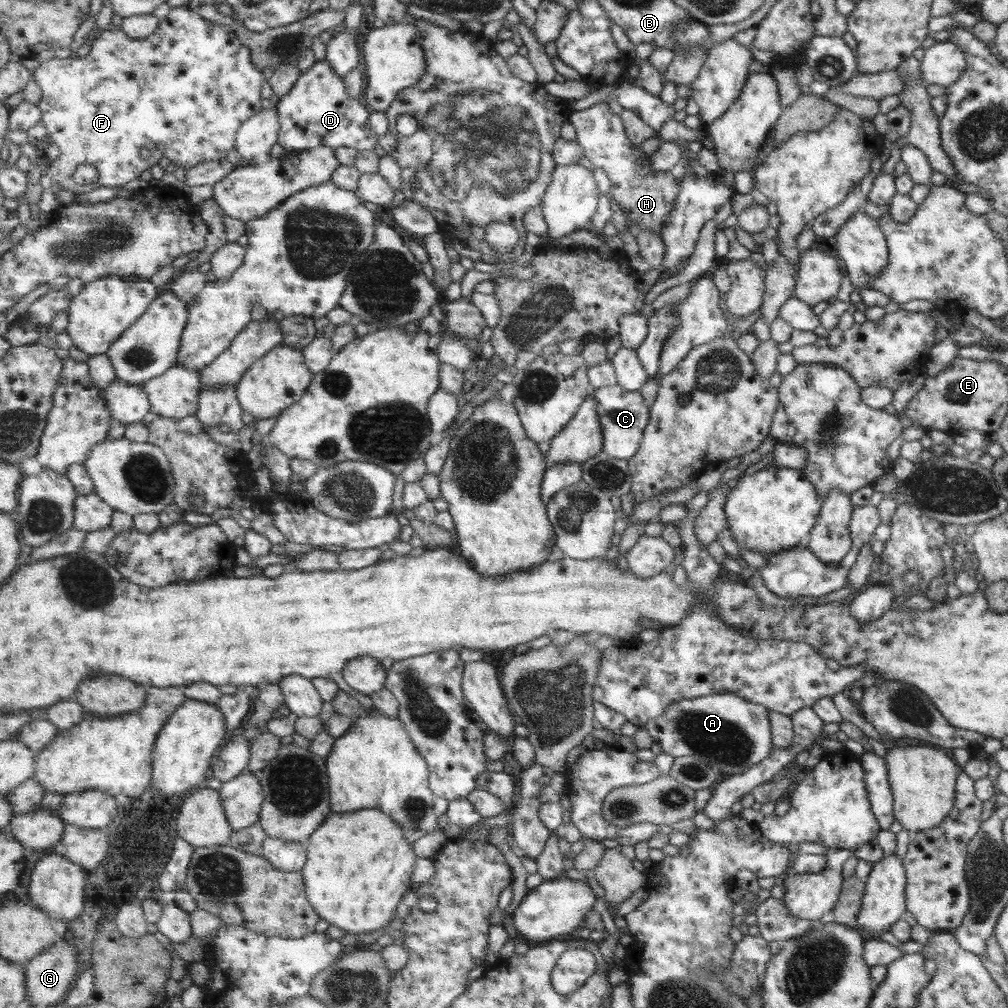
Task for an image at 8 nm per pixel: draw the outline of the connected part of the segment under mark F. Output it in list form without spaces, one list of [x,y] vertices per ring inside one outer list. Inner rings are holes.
[[[187,6],[172,7],[169,14],[164,19],[160,20],[159,28],[153,36],[145,38],[145,40],[133,40],[129,38],[121,26],[114,26],[110,24],[98,37],[94,40],[91,50],[84,57],[71,55],[66,58],[57,58],[40,63],[40,65],[33,72],[33,79],[42,88],[44,96],[42,101],[38,104],[43,111],[43,123],[47,128],[47,134],[51,136],[54,144],[60,149],[59,157],[51,163],[46,163],[45,172],[53,182],[57,182],[59,188],[76,192],[76,194],[83,192],[91,192],[99,186],[107,186],[117,188],[131,182],[131,180],[139,179],[139,176],[159,164],[161,158],[168,158],[175,164],[179,164],[185,170],[189,170],[197,166],[200,162],[206,160],[223,160],[227,158],[227,154],[236,148],[237,131],[240,130],[241,125],[255,116],[261,111],[261,86],[263,86],[263,72],[256,67],[252,60],[252,52],[247,45],[240,42],[237,34],[233,34],[231,29],[225,25],[217,24],[215,22],[206,20],[203,16],[194,12]],[[81,164],[91,164],[99,172],[98,180],[89,184],[77,184],[73,180],[73,174],[77,172],[77,166]]]

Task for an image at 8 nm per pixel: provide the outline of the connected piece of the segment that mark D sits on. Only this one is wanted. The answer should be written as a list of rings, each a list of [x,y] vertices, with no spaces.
[[[325,58],[317,61],[277,104],[281,121],[278,144],[287,152],[324,147],[351,147],[358,151],[373,149],[380,135],[373,132],[369,107],[347,92],[345,81]]]

